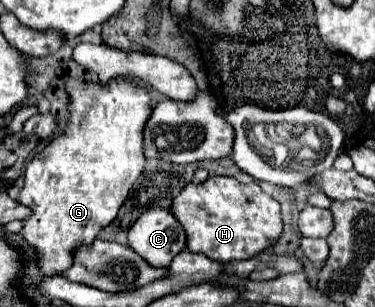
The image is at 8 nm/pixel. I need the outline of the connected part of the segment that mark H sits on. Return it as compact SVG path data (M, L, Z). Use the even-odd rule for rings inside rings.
M211 176L203 184L187 184L173 198L171 212L187 232L187 250L201 252L221 264L261 254L279 240L283 226L275 198L267 196L255 182L243 184L229 176Z

